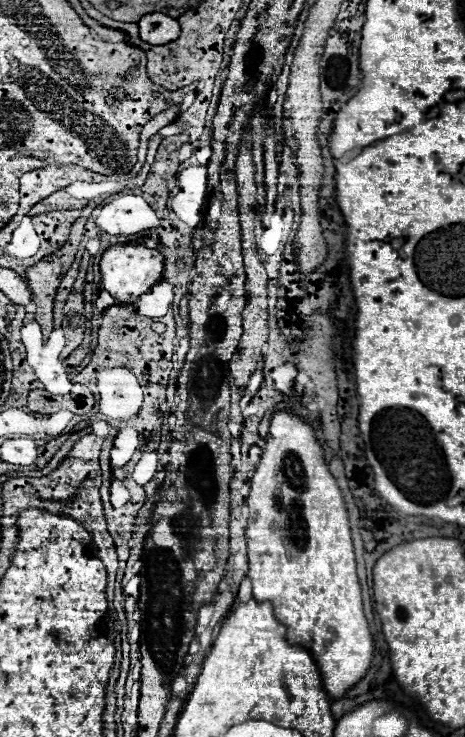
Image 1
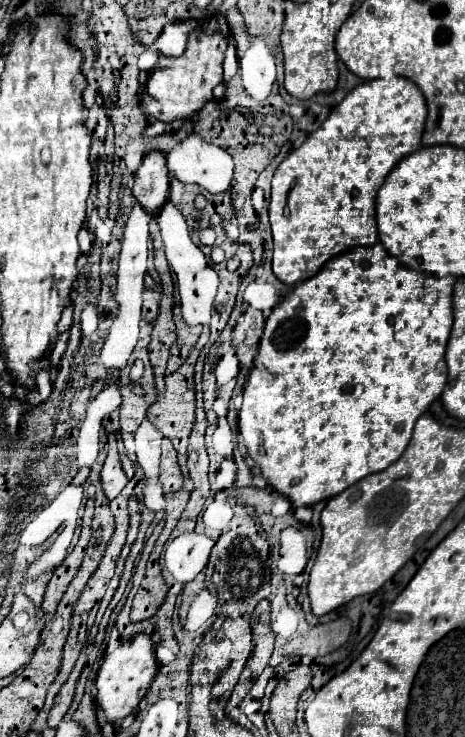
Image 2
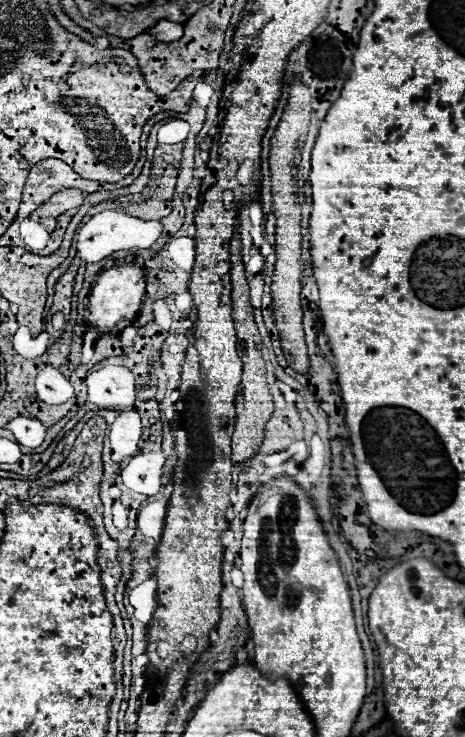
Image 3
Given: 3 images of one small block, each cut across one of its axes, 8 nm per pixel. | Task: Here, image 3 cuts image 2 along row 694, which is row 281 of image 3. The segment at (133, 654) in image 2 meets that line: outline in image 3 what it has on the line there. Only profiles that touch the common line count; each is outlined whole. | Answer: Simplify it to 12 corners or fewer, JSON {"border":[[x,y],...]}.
{"border":[[134,264],[100,272],[88,296],[88,326],[130,326],[146,294]]}

